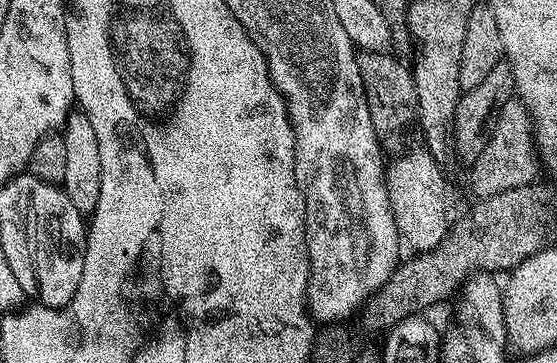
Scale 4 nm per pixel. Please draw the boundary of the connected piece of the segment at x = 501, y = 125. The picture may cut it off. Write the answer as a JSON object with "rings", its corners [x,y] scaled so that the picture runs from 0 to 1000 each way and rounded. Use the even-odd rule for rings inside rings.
{"rings":[[[917,267],[901,295],[894,295],[878,366],[867,399],[867,421],[840,463],[842,504],[851,540],[869,543],[907,532],[926,515],[946,515],[959,501],[968,471],[968,430],[957,380],[957,331],[934,273]]]}

